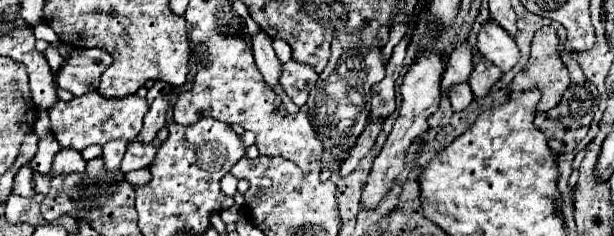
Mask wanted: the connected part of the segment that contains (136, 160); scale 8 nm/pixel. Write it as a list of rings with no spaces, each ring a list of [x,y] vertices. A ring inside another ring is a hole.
[[[161,128],[159,134],[155,136],[155,140],[149,142],[149,144],[131,142],[127,146],[125,156],[123,156],[121,172],[129,172],[129,170],[137,170],[137,168],[147,168],[153,162],[153,156],[157,154],[157,148],[163,144],[165,136],[169,136],[169,132],[167,132],[167,128]]]

